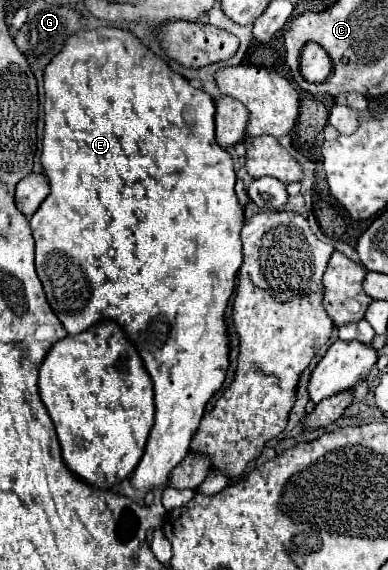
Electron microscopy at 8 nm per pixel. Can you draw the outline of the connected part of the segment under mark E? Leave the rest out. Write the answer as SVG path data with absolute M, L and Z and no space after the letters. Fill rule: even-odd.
M102 27L102 31L96 29L72 35L68 39L68 45L64 45L64 49L50 61L48 69L44 71L44 89L46 89L46 101L44 101L46 127L42 139L42 167L50 179L52 191L30 219L36 241L36 273L44 285L44 293L54 315L60 319L60 323L70 335L86 331L88 327L100 323L100 319L110 319L118 323L124 329L126 337L136 345L144 361L144 367L154 383L156 421L150 431L144 457L140 459L130 481L132 487L150 491L152 487L166 485L170 471L186 457L192 435L196 433L198 423L204 415L204 407L210 401L210 397L222 387L230 365L230 345L228 345L230 341L224 313L234 293L236 273L242 265L240 229L244 223L244 211L238 205L238 197L234 193L234 183L236 183L234 165L230 155L214 139L214 113L216 113L214 99L208 93L194 89L182 75L174 73L134 35L128 35L128 31Z

